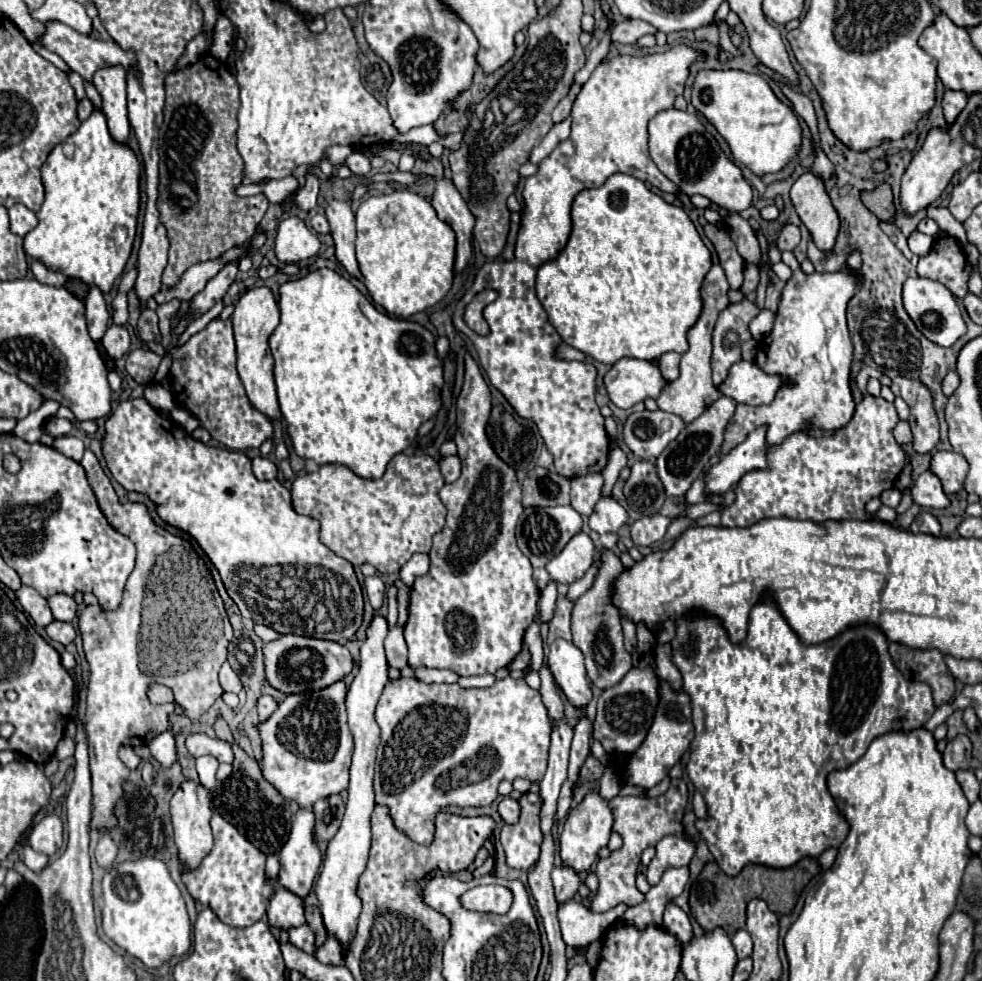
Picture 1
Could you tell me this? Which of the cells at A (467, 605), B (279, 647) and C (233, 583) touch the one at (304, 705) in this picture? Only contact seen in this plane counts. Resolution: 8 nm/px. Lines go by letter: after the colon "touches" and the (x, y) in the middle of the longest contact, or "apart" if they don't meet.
A: apart
B: touches (315, 690)
C: apart

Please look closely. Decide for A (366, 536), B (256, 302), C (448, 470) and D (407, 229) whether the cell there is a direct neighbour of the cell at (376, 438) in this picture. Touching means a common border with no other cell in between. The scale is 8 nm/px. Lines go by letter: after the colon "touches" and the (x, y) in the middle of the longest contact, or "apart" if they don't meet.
A: touches (359, 475)
B: touches (273, 359)
C: apart
D: touches (396, 316)

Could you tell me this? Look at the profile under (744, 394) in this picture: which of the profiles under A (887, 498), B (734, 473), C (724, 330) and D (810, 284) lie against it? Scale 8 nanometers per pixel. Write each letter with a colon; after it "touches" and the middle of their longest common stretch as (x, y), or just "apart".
A: apart
B: apart
C: touches (728, 373)
D: touches (775, 394)

